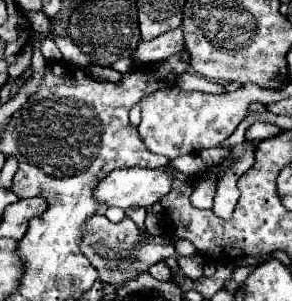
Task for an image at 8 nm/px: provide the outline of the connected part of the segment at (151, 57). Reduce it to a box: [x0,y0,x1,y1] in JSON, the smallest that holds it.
[133,26,185,64]

